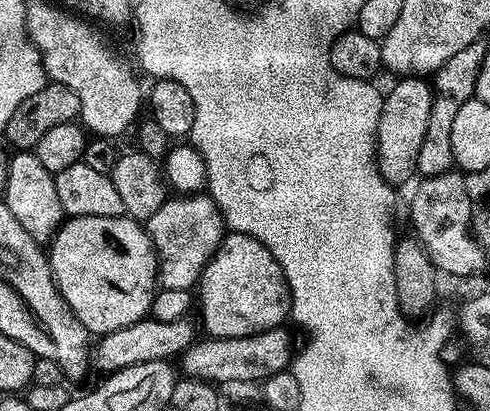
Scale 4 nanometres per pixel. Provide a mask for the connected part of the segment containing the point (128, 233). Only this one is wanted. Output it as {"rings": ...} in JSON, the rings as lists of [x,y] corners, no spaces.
{"rings":[[[126,214],[113,218],[73,216],[64,219],[62,226],[55,231],[55,237],[49,242],[49,259],[52,278],[60,294],[76,318],[96,337],[119,332],[123,328],[134,329],[150,313],[151,299],[157,291],[159,260],[155,256],[155,247],[147,235],[147,229],[140,221]]]}

